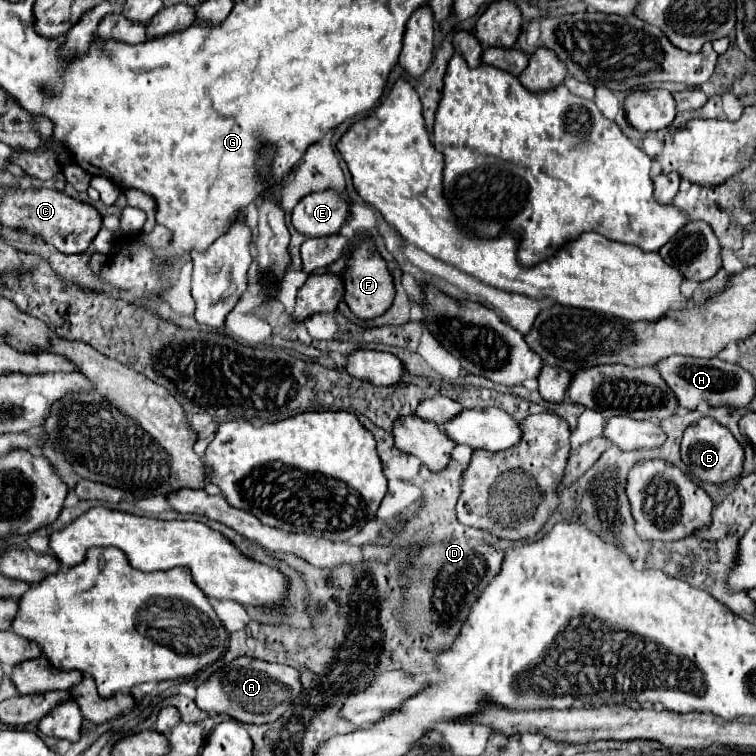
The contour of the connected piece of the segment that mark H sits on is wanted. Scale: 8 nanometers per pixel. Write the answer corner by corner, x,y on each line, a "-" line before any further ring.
671,356
657,364
663,380
675,392
679,406
687,410
695,410
701,402
709,406
747,406
755,396
755,378
741,368
739,364
725,362
719,358
687,358
687,356

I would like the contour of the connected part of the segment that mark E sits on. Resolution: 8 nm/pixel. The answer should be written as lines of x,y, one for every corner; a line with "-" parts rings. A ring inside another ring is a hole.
325,190
303,196
293,208
291,222
303,236
329,236
337,234
349,216
345,196

